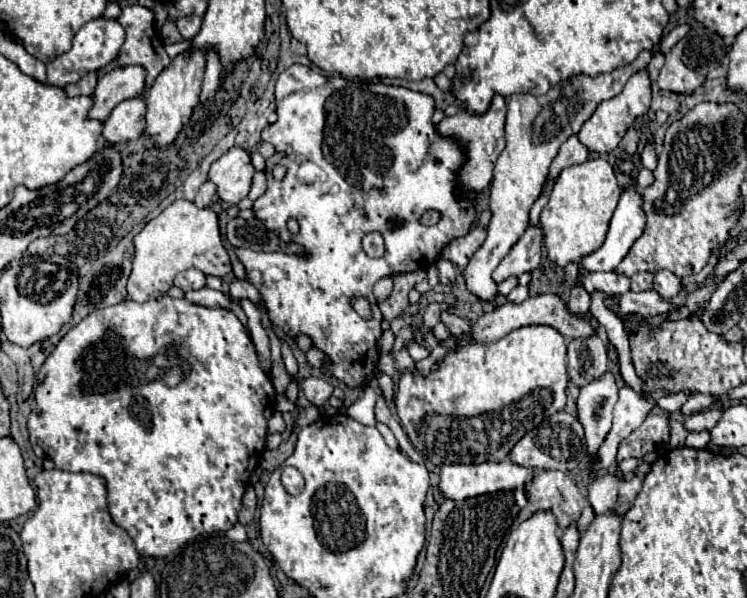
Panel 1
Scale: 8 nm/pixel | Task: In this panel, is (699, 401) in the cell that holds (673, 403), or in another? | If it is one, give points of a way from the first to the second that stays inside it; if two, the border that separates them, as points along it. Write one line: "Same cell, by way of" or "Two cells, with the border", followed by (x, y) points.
Two cells, with the border (680, 414), (683, 404), (685, 404), (685, 402), (689, 400), (692, 394)

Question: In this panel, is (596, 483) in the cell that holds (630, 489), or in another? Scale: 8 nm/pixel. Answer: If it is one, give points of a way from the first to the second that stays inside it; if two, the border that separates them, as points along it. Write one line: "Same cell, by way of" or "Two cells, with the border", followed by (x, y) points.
Same cell, by way of (623, 487)

